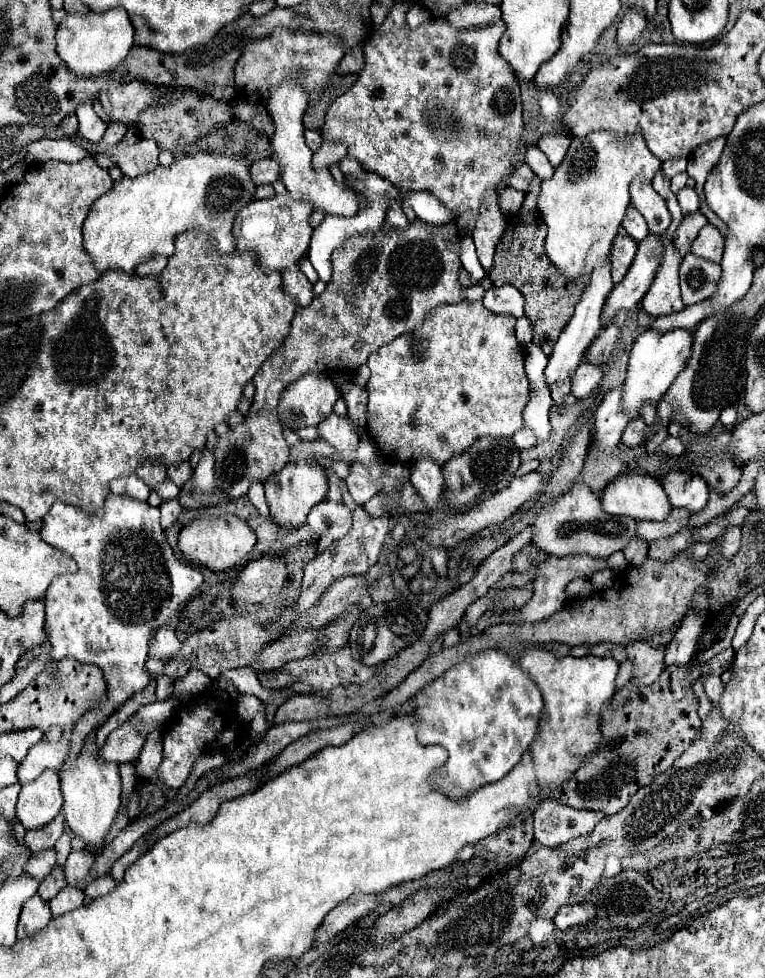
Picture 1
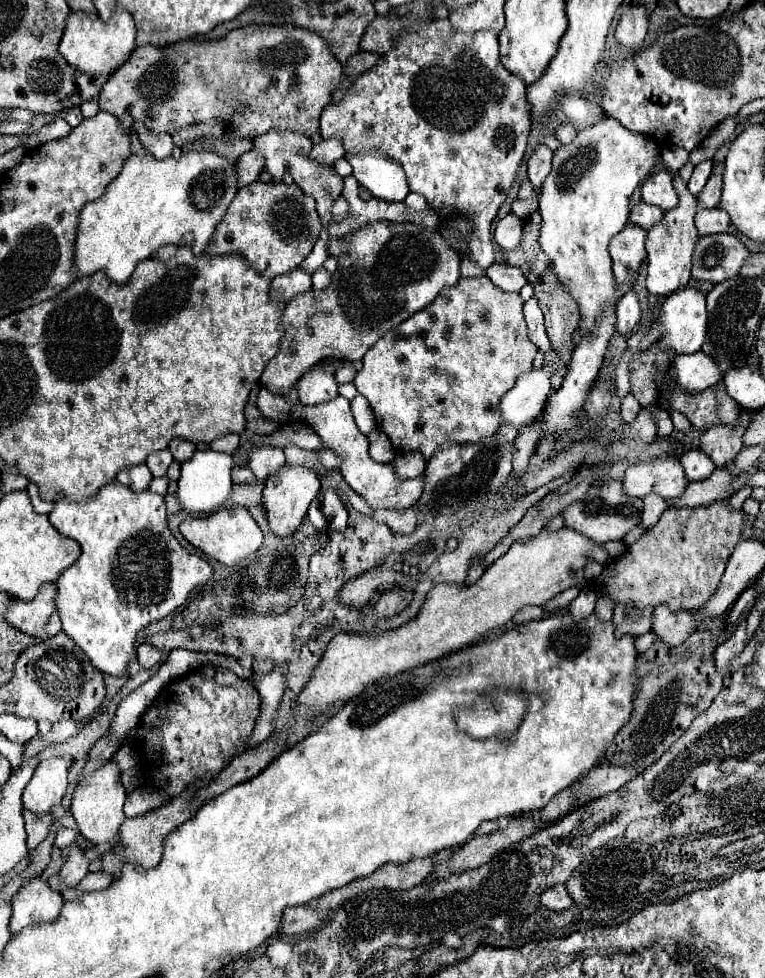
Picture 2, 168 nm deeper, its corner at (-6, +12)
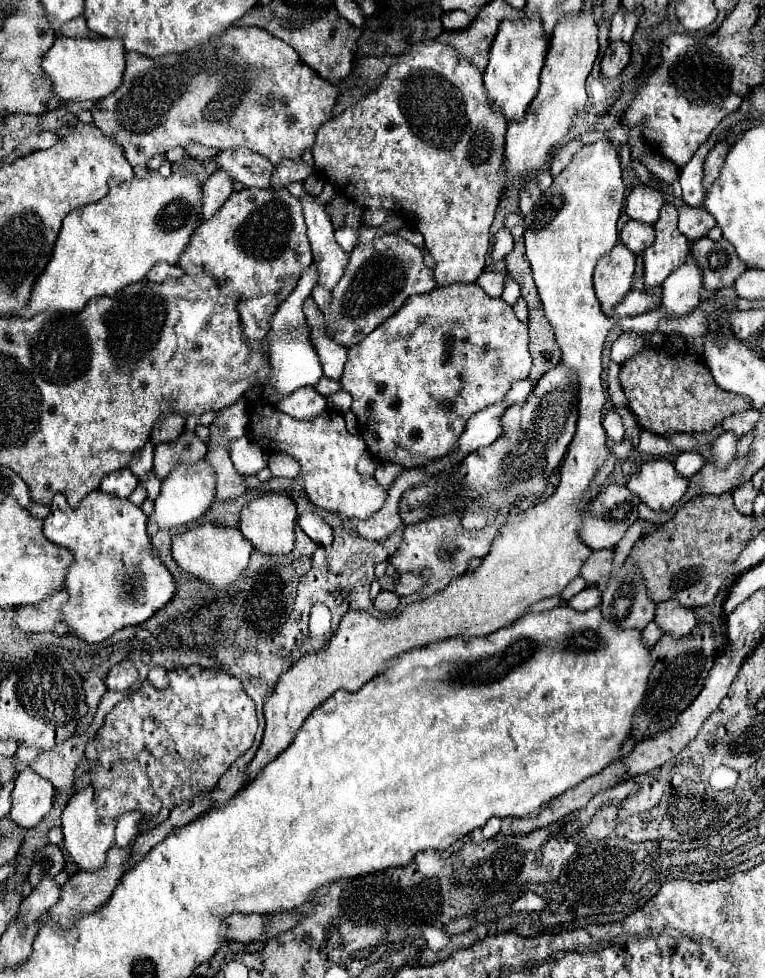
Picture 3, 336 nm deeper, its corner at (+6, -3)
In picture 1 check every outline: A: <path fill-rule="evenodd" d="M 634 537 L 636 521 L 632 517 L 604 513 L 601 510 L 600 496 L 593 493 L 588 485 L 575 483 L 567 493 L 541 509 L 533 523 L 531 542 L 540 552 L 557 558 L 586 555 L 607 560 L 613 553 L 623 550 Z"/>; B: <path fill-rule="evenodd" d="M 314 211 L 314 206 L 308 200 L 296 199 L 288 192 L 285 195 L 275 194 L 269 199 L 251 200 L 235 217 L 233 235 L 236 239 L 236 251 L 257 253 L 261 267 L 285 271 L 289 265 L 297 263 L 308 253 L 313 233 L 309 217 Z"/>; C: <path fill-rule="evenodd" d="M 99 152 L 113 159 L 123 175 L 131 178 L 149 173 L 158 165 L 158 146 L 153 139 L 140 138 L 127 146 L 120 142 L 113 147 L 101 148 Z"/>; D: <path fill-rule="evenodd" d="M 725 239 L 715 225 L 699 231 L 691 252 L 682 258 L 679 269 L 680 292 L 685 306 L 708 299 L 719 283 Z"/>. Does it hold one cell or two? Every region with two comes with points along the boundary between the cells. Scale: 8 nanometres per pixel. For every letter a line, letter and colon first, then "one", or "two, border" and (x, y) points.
A: one
B: one
C: one
D: two, border (691, 252), (705, 258), (719, 264)

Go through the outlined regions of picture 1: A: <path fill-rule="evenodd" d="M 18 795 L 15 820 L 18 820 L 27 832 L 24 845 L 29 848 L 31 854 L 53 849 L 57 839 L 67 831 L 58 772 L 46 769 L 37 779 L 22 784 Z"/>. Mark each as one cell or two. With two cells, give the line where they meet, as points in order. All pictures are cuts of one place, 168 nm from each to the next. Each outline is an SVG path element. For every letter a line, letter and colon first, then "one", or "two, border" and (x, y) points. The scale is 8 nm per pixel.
A: two, border (61, 812), (46, 824), (26, 831)

